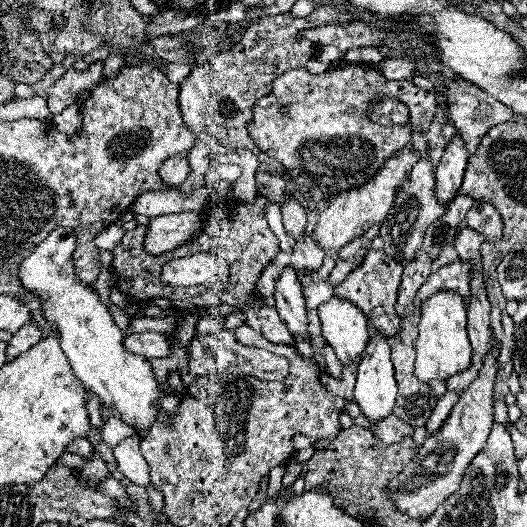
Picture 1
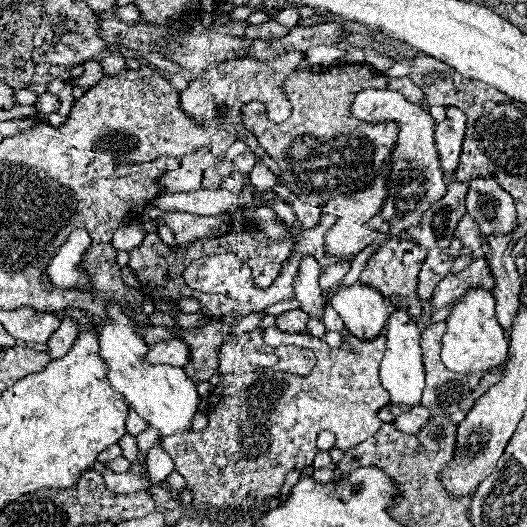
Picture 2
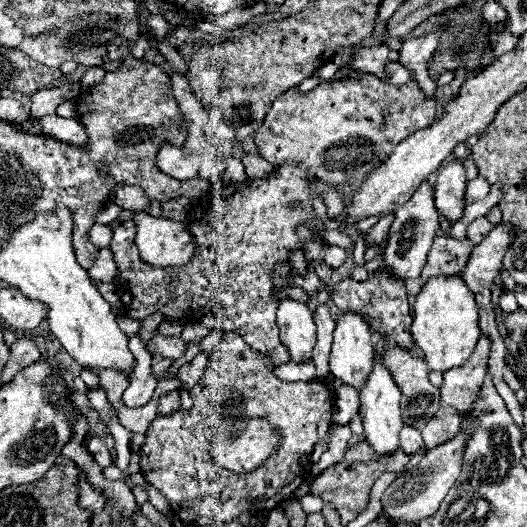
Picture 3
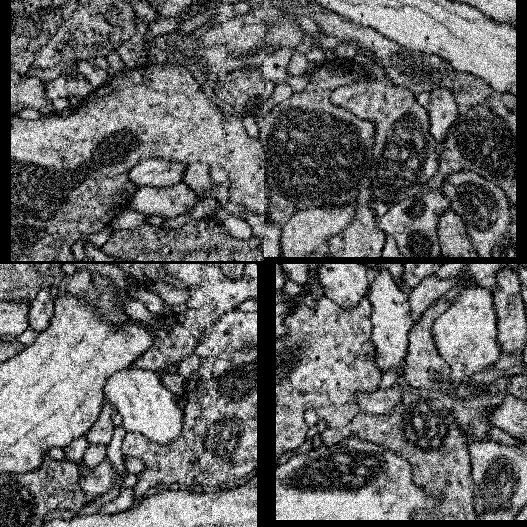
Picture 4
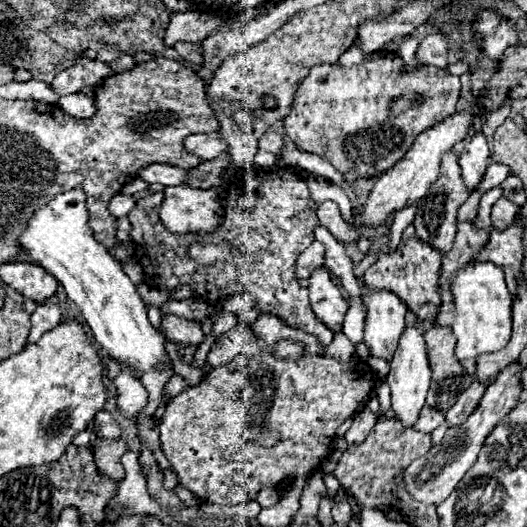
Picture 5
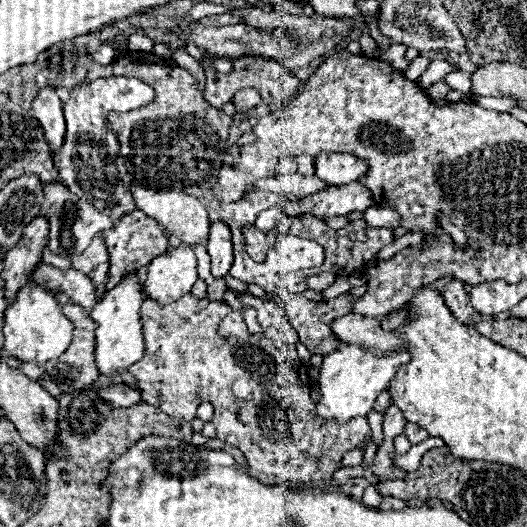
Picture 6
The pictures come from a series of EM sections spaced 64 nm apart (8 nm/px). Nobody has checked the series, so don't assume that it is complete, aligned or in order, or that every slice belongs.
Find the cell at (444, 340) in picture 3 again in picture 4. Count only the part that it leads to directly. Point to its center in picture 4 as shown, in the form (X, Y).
(466, 335)

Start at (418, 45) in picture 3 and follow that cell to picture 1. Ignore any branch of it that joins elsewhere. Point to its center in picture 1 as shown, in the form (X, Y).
(402, 68)

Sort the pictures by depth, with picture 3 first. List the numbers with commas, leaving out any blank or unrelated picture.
3, 5, 1, 2, 6, 4

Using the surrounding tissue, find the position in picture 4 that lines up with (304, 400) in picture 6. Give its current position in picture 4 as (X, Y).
(187, 415)

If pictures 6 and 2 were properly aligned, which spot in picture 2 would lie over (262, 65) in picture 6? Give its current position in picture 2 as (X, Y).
(228, 75)

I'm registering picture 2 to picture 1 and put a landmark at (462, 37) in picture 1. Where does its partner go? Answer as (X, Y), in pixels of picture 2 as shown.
(448, 23)

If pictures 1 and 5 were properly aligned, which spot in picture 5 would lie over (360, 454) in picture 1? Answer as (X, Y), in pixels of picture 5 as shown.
(391, 440)

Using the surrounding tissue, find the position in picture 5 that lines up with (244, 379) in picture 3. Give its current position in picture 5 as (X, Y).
(273, 365)

